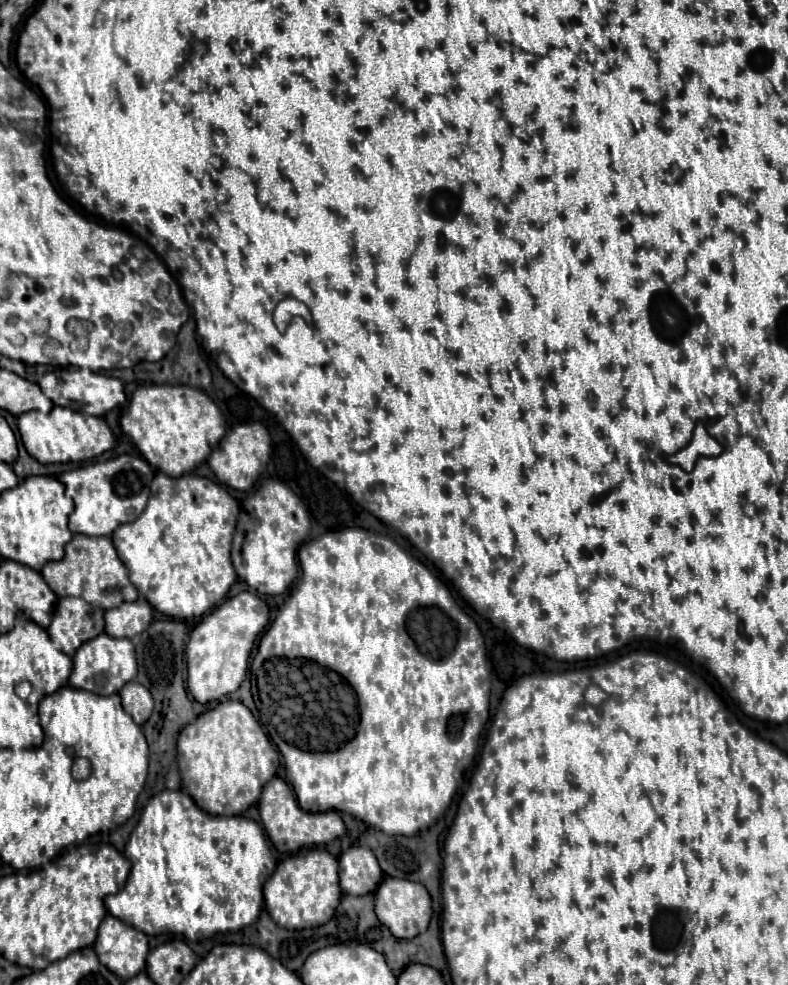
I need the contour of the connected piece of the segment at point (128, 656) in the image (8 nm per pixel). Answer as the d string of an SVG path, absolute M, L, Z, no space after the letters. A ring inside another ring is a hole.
M100 634L90 642L84 642L74 654L74 666L70 674L70 686L82 688L100 696L116 694L120 688L136 678L136 656L134 646L128 638L110 638L108 634Z

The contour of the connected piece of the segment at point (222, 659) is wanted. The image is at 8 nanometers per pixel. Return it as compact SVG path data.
M244 590L202 618L202 622L190 632L186 646L186 664L188 664L188 690L198 702L220 700L222 696L234 692L248 670L248 658L252 646L260 632L266 628L270 618L268 604L254 592Z

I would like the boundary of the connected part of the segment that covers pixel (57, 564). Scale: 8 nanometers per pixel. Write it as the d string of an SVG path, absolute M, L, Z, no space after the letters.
M74 534L74 538L66 544L64 558L48 562L42 568L42 578L56 596L78 596L102 610L122 602L134 602L138 598L138 590L128 580L128 570L118 560L114 544L108 536Z

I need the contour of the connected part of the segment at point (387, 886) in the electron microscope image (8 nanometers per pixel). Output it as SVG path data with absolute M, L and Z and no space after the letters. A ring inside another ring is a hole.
M386 876L376 890L376 916L396 938L414 938L428 928L432 916L432 900L420 882Z

